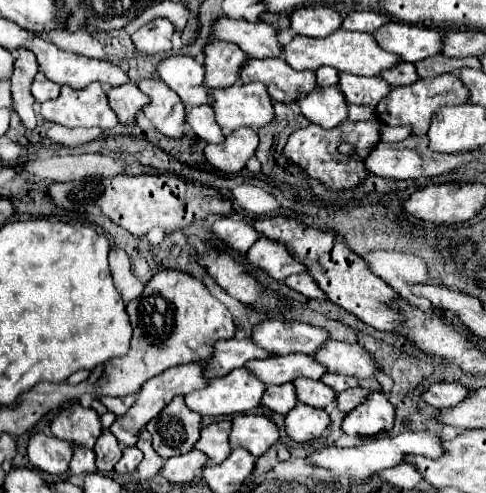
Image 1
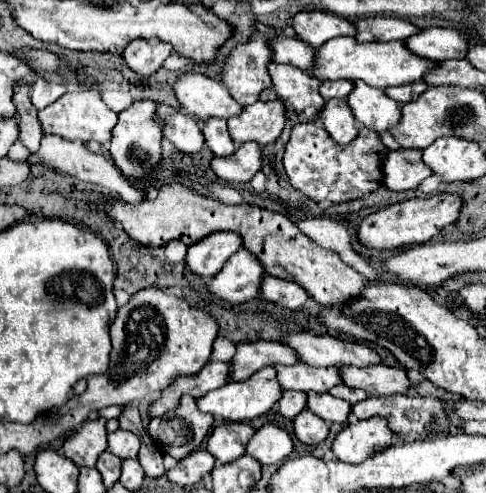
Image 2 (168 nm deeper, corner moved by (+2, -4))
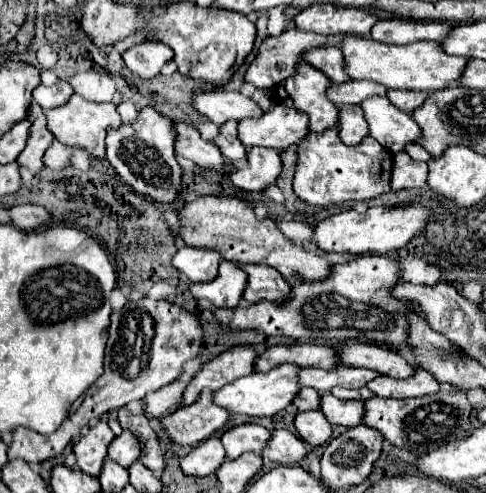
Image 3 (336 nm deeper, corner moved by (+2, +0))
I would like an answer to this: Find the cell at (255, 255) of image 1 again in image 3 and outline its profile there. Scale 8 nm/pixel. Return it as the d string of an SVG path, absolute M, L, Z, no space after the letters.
M231 261L219 265L219 275L209 283L195 283L189 287L195 299L207 299L215 307L237 307L245 291L245 273Z

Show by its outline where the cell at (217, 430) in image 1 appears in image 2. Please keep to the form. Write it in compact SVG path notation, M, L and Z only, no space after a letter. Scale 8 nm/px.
M221 423L209 435L205 449L209 449L217 461L229 463L245 453L245 443L251 435L253 427L245 423Z

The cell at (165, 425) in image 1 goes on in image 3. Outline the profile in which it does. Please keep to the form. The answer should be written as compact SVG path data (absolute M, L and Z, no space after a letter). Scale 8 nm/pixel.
M205 389L205 391L201 393L201 397L199 397L197 403L193 403L193 405L189 405L189 407L177 409L173 415L161 419L161 425L163 425L163 429L167 431L167 435L169 435L175 443L179 443L179 445L195 445L195 443L199 443L199 441L203 441L203 439L209 439L213 433L221 431L221 429L229 423L229 419L231 419L231 413L229 413L227 409L215 405L215 403L213 403L213 391Z

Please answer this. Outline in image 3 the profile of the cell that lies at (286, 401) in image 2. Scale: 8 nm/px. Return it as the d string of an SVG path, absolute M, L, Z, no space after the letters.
M301 389L297 399L293 401L297 411L309 411L309 409L319 409L321 407L321 393L317 389Z

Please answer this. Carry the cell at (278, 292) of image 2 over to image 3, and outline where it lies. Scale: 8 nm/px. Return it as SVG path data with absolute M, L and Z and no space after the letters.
M239 265L247 273L247 287L243 299L247 303L257 303L261 299L281 301L289 295L289 283L273 267L265 265Z

